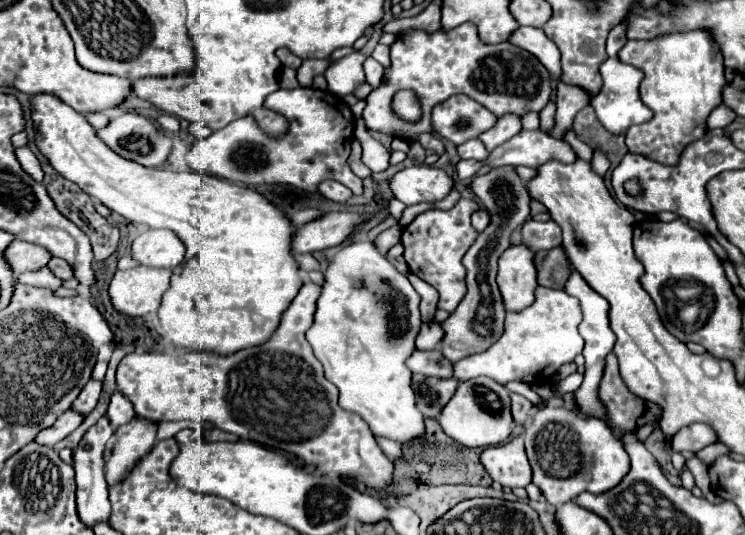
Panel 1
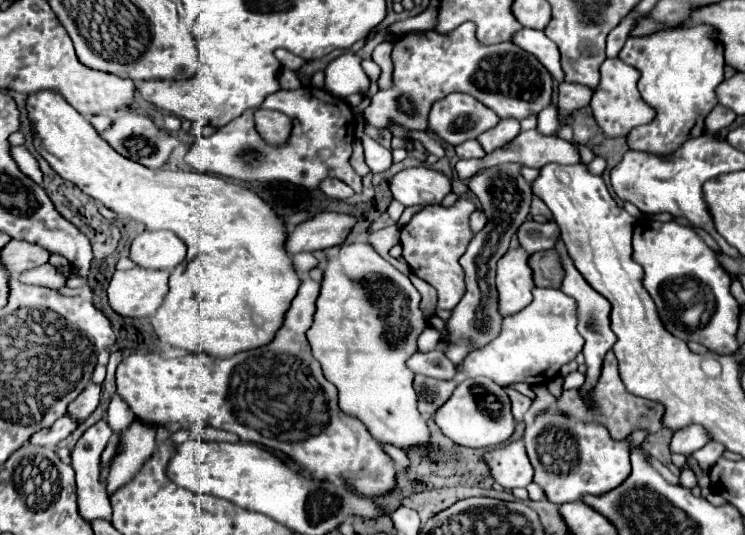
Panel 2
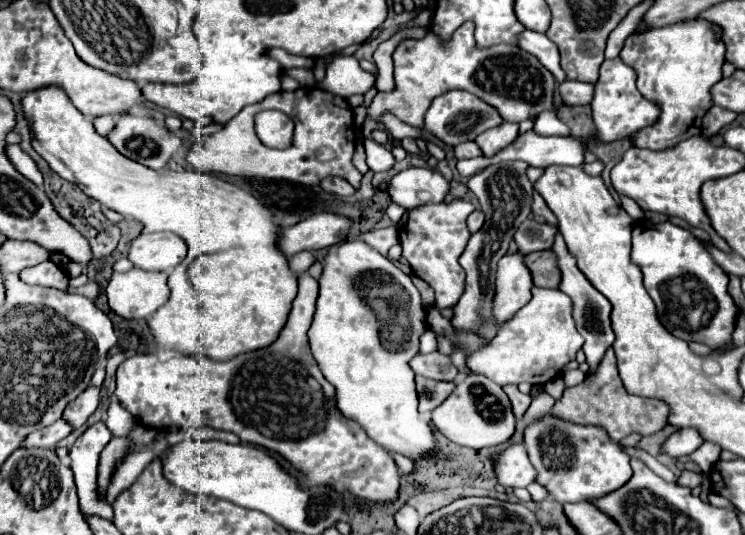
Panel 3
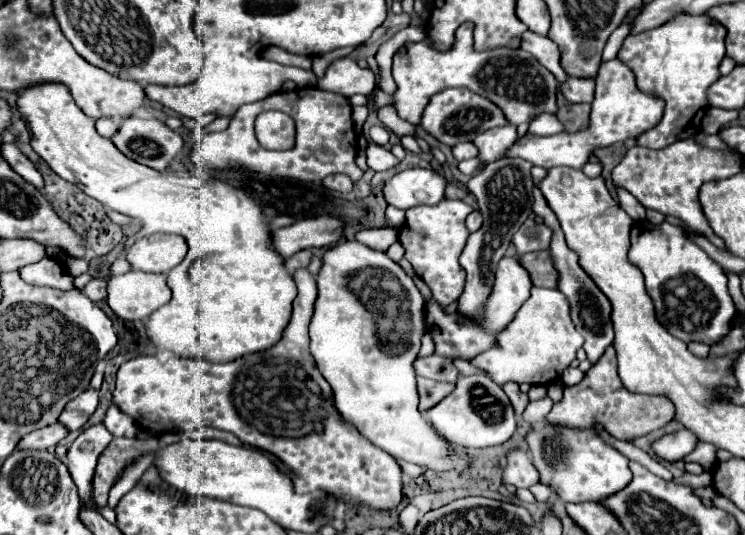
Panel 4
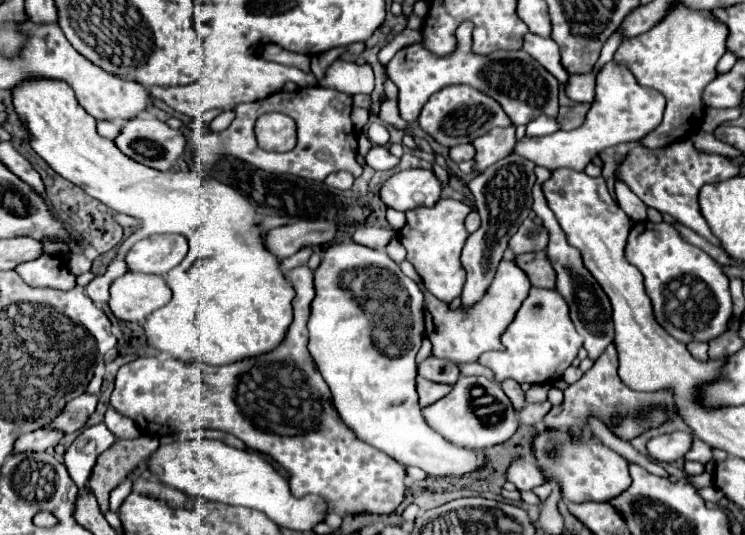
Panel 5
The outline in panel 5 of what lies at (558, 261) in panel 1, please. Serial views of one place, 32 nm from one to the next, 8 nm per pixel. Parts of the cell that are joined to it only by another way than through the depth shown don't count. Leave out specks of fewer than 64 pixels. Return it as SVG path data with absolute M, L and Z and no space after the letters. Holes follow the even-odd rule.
M530 252L530 254L520 254L514 258L516 266L522 268L530 280L532 286L536 288L554 288L556 274L546 258L544 252Z

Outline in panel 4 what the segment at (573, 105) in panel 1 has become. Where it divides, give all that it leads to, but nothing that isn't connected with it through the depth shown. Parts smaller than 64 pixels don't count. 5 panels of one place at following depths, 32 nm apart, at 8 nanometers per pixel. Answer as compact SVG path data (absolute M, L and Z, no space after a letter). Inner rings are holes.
M568 78L562 84L562 92L570 102L592 102L595 80L591 78Z

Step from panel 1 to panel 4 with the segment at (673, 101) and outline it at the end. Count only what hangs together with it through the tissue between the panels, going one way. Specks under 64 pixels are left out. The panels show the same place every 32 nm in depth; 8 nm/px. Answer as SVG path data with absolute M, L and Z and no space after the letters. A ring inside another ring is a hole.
M676 14L672 20L668 20L666 24L652 28L640 36L628 36L618 52L618 60L622 64L626 64L628 68L632 68L632 72L636 74L638 80L638 88L650 94L656 94L660 98L664 98L666 106L664 106L664 116L662 122L644 132L644 136L638 138L640 146L648 146L648 148L664 148L668 144L674 144L676 140L682 138L690 138L694 134L700 132L700 120L704 116L704 108L706 104L706 88L718 80L720 72L718 72L718 64L726 54L724 48L724 38L726 38L726 28L722 24L716 24L708 14Z

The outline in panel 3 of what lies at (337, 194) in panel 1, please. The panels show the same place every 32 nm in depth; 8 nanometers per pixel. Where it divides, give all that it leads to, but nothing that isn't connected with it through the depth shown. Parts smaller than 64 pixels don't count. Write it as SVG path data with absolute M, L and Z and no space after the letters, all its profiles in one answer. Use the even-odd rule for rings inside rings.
M328 176L320 182L320 186L326 190L326 192L332 192L332 194L340 194L340 196L350 196L354 194L354 188L352 184L342 178L342 176Z

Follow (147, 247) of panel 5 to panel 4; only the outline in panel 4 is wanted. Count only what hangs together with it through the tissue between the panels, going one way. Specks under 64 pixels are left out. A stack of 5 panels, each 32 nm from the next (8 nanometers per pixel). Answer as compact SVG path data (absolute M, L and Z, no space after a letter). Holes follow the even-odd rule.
M152 234L138 240L126 254L134 270L166 274L178 266L188 252L188 244L178 234Z

